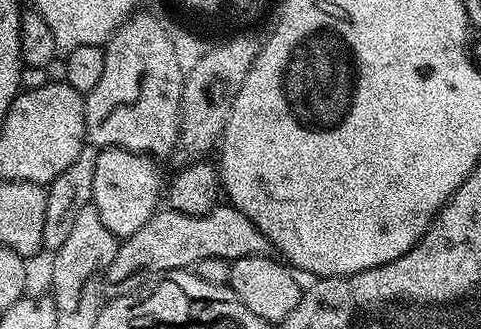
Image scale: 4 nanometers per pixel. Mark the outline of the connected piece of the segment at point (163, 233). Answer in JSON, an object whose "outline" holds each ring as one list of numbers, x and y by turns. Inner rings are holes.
{"outline":[[219,204,210,214,187,216,178,210,158,209,157,213,135,232,135,236,124,239,115,252,103,282,109,285,109,294,134,294,144,282,149,282,168,270,184,270,196,267,198,260,223,258,232,260,243,256,269,254,271,250,267,236,243,216,231,204]]}

